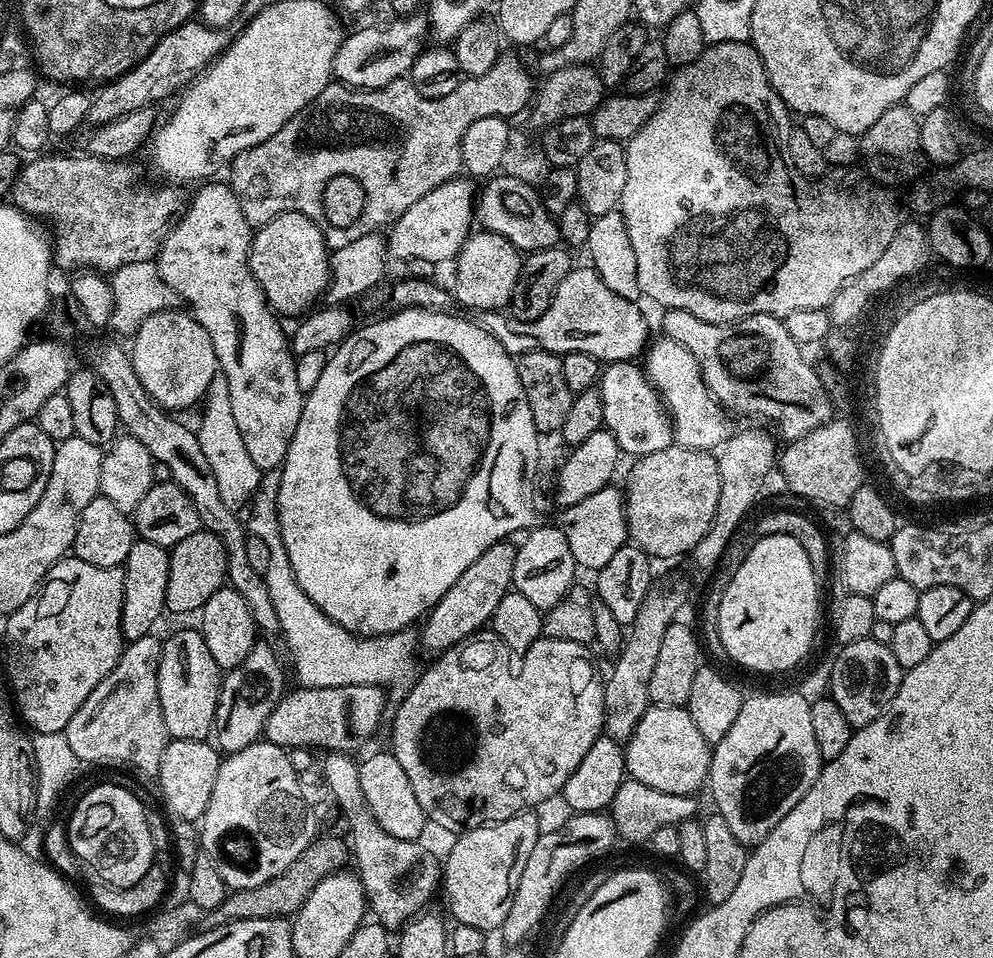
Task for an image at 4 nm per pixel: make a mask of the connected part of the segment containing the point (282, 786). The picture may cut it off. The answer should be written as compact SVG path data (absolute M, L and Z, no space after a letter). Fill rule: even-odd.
M257 742L221 759L218 778L214 778L214 794L210 794L210 802L198 821L199 847L214 862L218 874L222 874L222 882L226 882L229 889L270 882L270 878L282 874L282 870L310 846L318 829L315 818L308 813L300 780L294 766L290 766L288 752L277 744Z

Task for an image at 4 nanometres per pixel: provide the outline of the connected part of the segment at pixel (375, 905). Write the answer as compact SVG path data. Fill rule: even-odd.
M328 752L324 760L324 780L336 799L336 808L344 815L344 824L348 827L347 843L350 856L356 860L355 871L364 885L364 899L377 921L389 930L399 929L409 920L421 915L424 908L438 892L442 884L442 864L432 852L423 848L423 843L415 840L394 838L378 826L378 818L370 814L366 806L366 794L362 794L360 785L360 765L347 752Z

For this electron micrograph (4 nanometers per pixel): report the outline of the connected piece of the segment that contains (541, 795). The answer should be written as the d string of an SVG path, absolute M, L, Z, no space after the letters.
M491 630L472 633L453 648L443 649L439 653L440 661L432 664L416 680L416 685L404 696L396 717L392 720L392 744L390 750L398 758L398 766L406 770L410 786L414 786L414 795L418 797L418 806L422 806L429 821L437 820L444 828L453 828L459 834L470 828L482 828L485 824L496 824L500 820L509 820L520 812L535 809L535 804L544 804L552 795L563 789L566 778L574 774L578 762L586 755L586 750L594 746L596 739L604 732L604 680L596 673L592 660L588 657L589 649L578 642L562 642L541 638L533 642L528 650L519 657L520 669L512 673L504 661L506 649L503 641Z

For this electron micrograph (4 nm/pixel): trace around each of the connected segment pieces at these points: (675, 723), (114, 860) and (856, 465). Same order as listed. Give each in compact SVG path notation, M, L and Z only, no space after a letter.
M650 706L646 714L642 714L634 734L626 741L624 766L627 775L642 782L642 786L654 786L654 790L662 790L662 794L691 796L708 783L712 748L706 738L702 738L698 726L694 726L694 718L690 718L687 707Z
M97 783L71 809L66 820L66 841L80 860L85 860L103 883L129 888L154 866L150 826L146 826L146 805L120 784Z
M833 418L827 424L819 424L813 432L791 441L788 449L779 453L778 472L784 475L794 495L813 500L816 504L847 509L850 498L854 498L854 490L858 490L866 480L860 448L856 445L857 429L853 428L846 421Z

